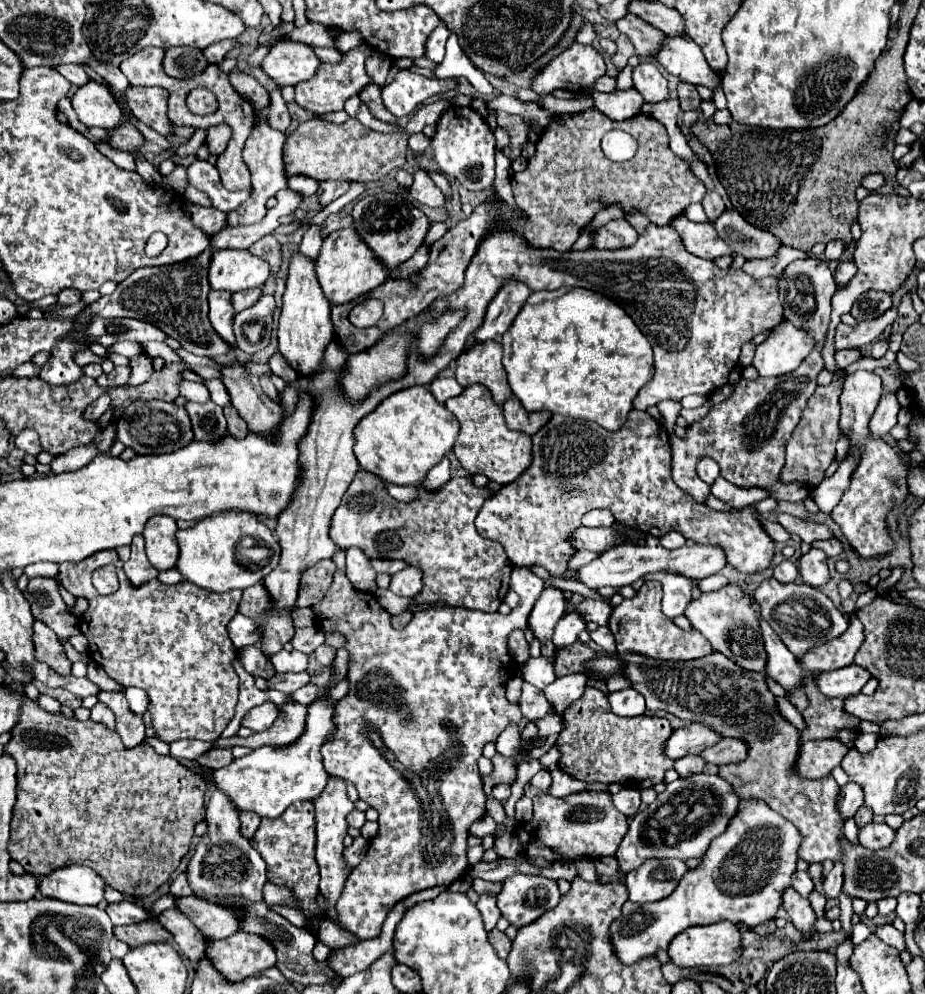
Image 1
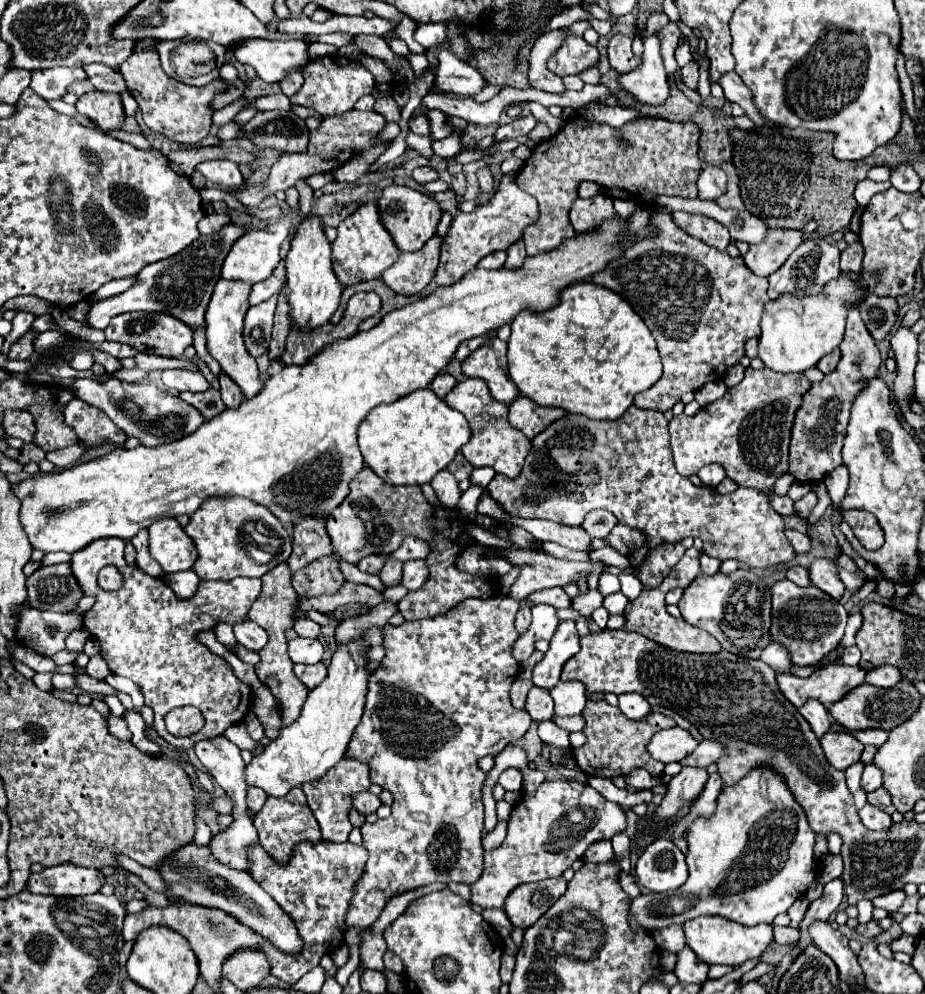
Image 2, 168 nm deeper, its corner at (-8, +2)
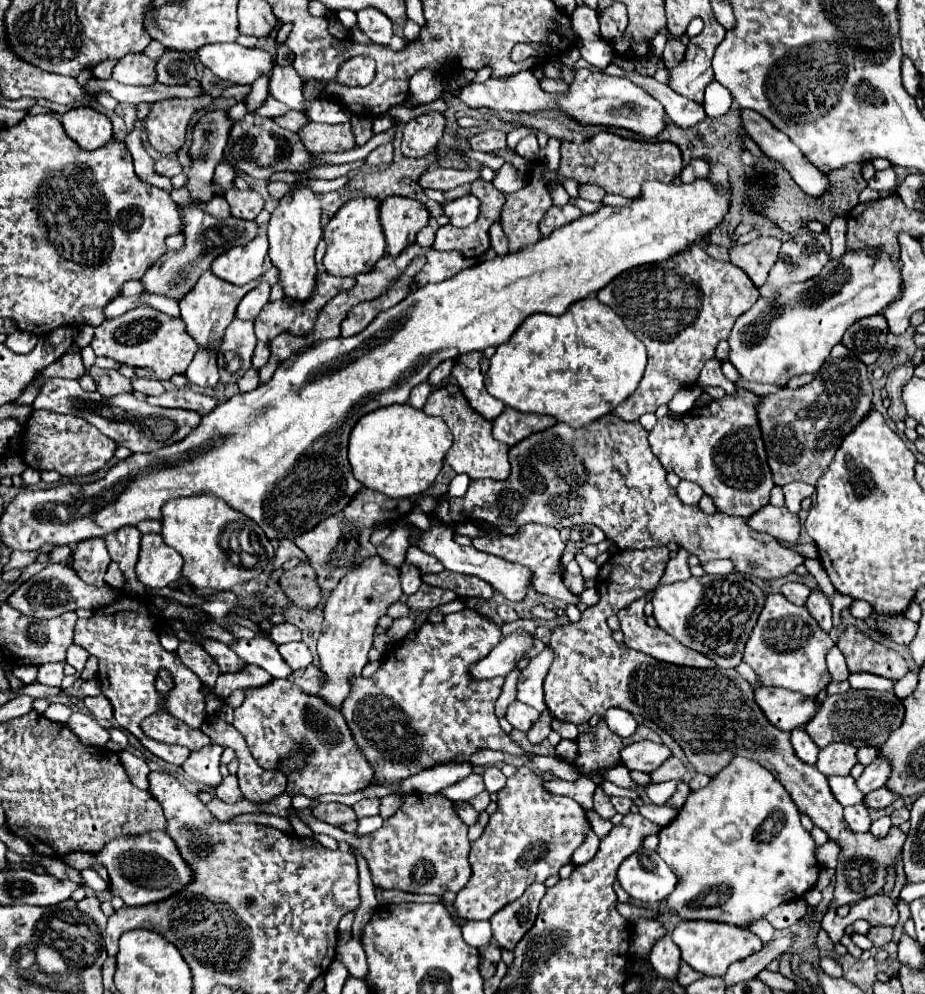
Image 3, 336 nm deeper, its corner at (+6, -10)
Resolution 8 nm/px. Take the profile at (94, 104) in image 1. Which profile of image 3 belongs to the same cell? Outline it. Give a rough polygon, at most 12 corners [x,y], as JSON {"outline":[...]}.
{"outline":[[92,106],[70,108],[64,132],[84,150],[112,140],[112,122]]}

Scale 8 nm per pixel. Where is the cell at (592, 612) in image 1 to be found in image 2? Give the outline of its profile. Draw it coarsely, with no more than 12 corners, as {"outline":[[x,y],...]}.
{"outline":[[564,588],[532,592],[528,602],[572,608],[572,598]]}

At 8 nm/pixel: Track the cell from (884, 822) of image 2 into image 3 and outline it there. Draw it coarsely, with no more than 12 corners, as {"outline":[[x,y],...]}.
{"outline":[[864,804],[844,808],[844,820],[854,832],[870,830]]}

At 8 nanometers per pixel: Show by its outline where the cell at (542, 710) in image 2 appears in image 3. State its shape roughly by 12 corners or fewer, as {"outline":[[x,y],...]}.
{"outline":[[512,702],[506,720],[522,732],[540,718],[540,714],[522,702]]}

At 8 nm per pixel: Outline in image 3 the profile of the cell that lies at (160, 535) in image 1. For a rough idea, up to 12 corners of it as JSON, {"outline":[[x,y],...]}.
{"outline":[[144,534],[138,580],[154,590],[182,574],[182,556]]}

